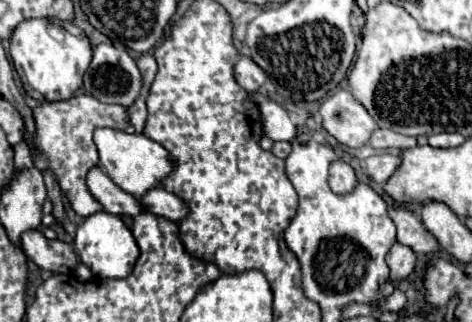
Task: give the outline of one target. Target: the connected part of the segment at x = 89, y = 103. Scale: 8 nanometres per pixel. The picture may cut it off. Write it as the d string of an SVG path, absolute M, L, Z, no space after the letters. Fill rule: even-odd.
M74 95L66 101L38 105L34 109L34 119L36 119L36 137L32 139L32 143L36 143L36 147L46 155L50 167L56 173L56 181L60 189L66 193L72 209L80 217L88 217L92 213L102 211L100 203L92 197L92 193L86 187L88 169L98 165L98 151L92 141L92 133L98 127L112 127L134 133L132 125L128 123L126 109L122 105L100 103L92 95Z

